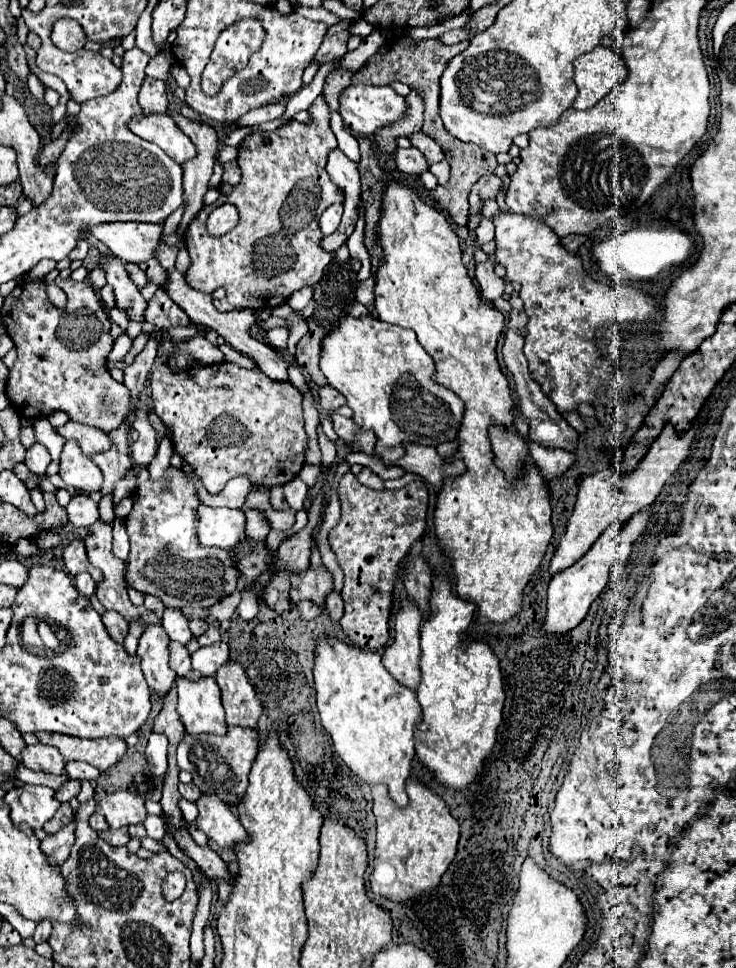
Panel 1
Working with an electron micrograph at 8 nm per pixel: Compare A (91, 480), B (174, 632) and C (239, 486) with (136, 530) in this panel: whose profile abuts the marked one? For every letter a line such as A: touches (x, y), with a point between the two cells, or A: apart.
A: apart
B: touches (173, 608)
C: touches (196, 490)

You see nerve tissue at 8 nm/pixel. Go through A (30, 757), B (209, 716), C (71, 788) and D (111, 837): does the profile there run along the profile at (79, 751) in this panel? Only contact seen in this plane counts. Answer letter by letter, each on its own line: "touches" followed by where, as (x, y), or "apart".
A: touches (55, 747)
B: apart
C: apart
D: apart

